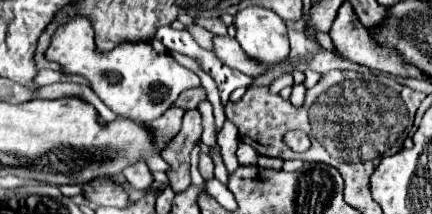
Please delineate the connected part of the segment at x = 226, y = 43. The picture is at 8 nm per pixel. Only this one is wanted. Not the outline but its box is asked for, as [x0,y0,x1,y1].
[214,36,270,76]

